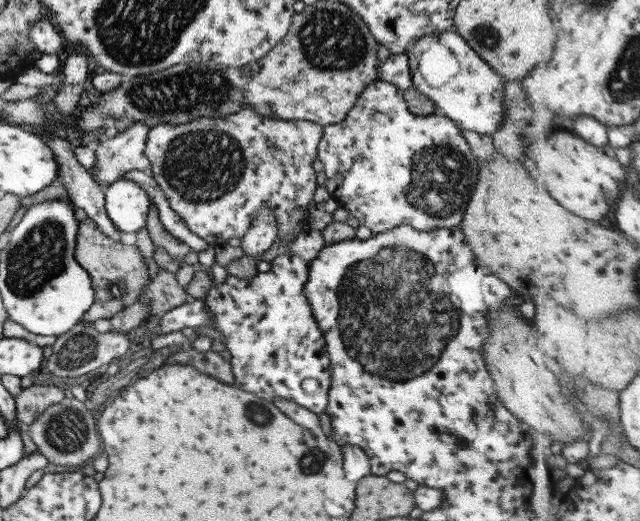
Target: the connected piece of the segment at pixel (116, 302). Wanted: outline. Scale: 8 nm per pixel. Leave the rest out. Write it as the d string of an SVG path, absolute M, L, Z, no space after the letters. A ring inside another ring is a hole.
M89 218L78 225L74 256L91 276L93 285L94 302L83 316L83 321L88 324L97 319L109 319L128 305L133 305L151 281L147 264L136 244L126 245L121 241L113 241Z

